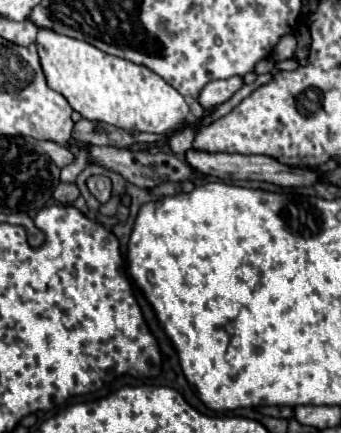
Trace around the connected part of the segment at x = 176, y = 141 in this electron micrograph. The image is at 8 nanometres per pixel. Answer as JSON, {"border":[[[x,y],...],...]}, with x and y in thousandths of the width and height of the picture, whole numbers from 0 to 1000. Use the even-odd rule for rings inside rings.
{"border":[[[572,289],[537,298],[531,307],[501,312],[501,316],[496,316],[496,339],[501,339],[501,349],[507,349],[513,358],[537,358],[548,344],[560,344],[566,321],[572,321]]]}

